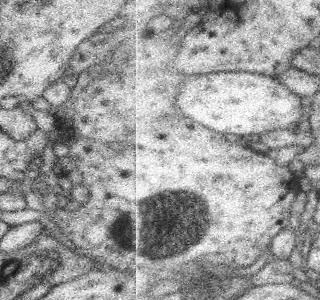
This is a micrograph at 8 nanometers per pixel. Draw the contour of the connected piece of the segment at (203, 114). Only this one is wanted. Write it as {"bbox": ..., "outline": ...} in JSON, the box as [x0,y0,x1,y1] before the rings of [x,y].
{"bbox":[178,72,304,135],"outline":[[[220,72],[192,76],[184,80],[178,106],[186,116],[224,134],[263,135],[270,131],[298,126],[304,116],[304,102],[298,93],[280,79],[250,72]]]}

